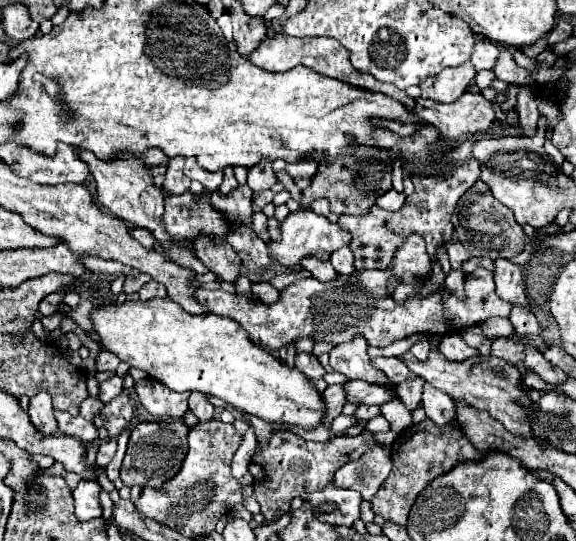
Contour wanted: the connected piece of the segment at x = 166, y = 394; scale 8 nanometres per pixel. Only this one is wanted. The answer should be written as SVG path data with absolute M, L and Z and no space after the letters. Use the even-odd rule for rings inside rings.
M144 378L134 384L138 400L156 418L182 418L188 410L190 392L172 392L154 378Z

